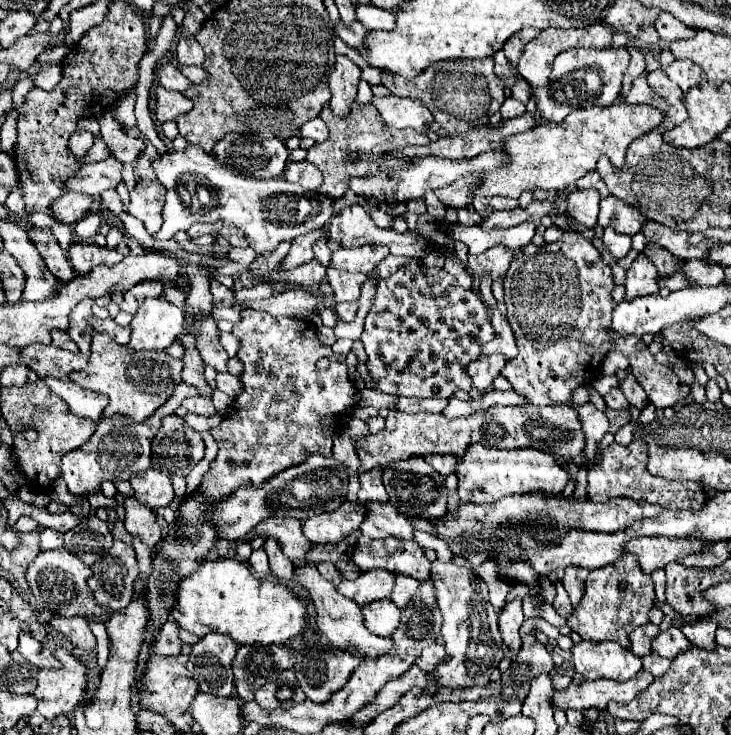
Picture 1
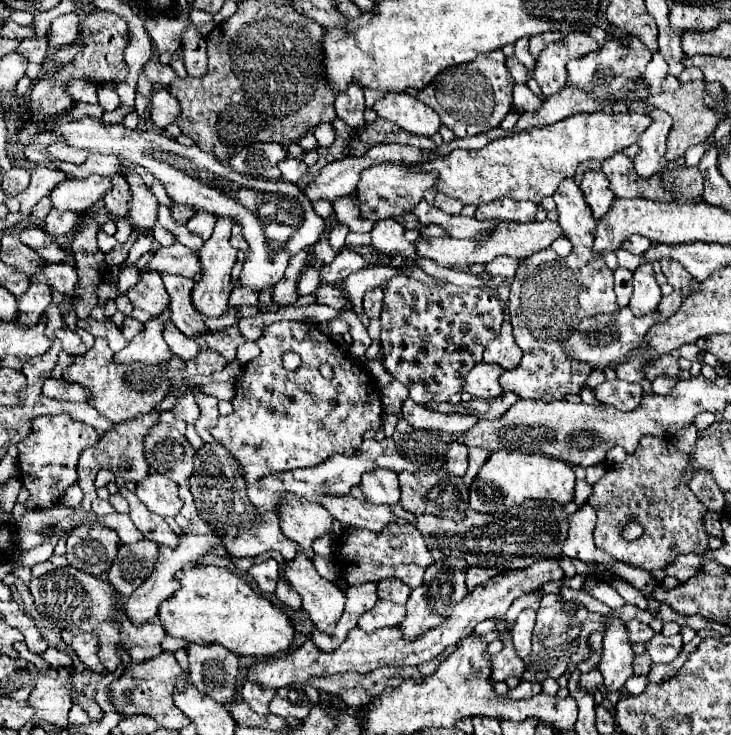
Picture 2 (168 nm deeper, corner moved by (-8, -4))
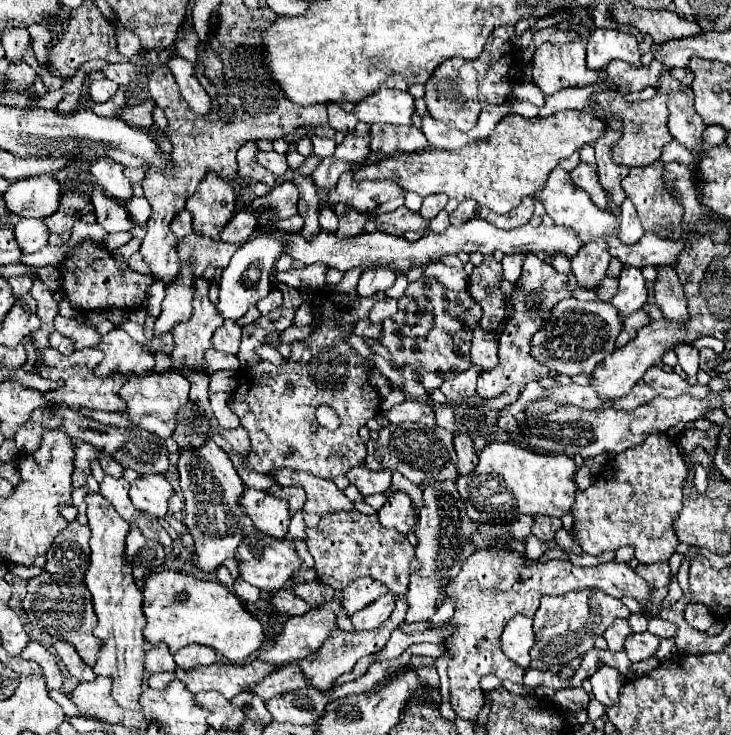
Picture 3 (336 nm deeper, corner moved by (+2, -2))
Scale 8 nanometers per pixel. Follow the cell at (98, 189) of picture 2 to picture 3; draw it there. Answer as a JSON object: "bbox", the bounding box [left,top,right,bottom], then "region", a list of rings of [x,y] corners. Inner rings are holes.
{"bbox":[4,174,60,218],"region":[[[48,174],[18,180],[6,190],[4,202],[12,214],[22,218],[46,218],[58,210],[60,184]]]}

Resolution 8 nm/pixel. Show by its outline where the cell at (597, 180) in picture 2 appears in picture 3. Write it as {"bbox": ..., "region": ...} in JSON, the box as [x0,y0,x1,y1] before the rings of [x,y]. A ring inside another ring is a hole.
{"bbox":[570,162,608,210],"region":[[[582,162],[578,168],[574,168],[574,170],[570,172],[570,178],[572,178],[574,186],[582,188],[600,210],[606,210],[608,196],[604,196],[604,188],[600,186],[598,174],[596,174],[596,170],[594,170],[592,166],[588,166],[588,164]]]}

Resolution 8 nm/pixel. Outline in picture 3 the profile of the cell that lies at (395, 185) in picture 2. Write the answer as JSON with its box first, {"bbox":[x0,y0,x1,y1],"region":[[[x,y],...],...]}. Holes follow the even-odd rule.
{"bbox":[327,171,402,212],"region":[[[352,171],[341,175],[336,185],[327,196],[327,203],[335,205],[337,203],[354,206],[360,212],[374,212],[376,206],[402,196],[402,188],[398,186],[396,180],[362,180],[354,182]]]}

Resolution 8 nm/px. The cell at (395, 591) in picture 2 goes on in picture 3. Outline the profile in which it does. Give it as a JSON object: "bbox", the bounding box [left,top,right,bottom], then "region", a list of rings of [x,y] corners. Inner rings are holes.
{"bbox":[340,578,388,616],"region":[[[358,578],[358,580],[350,582],[350,586],[340,590],[340,602],[342,602],[342,608],[346,610],[346,614],[352,616],[354,612],[362,610],[364,606],[374,602],[382,594],[388,594],[388,590],[386,590],[386,586],[382,586],[382,582],[378,582],[374,578]]]}

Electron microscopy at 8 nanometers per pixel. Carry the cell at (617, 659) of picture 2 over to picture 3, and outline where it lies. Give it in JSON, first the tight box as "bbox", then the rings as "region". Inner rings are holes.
{"bbox":[590,666,626,706],"region":[[[600,666],[596,674],[590,676],[590,680],[592,680],[592,694],[600,704],[604,706],[618,704],[620,688],[626,682],[626,678],[618,670],[610,666]]]}

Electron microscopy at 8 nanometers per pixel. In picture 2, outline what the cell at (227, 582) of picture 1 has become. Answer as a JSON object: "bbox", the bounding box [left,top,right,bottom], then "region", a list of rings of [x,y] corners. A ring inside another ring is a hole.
{"bbox":[158,566,294,656],"region":[[[198,566],[180,570],[176,576],[182,584],[158,612],[168,636],[186,638],[196,644],[222,644],[238,656],[274,656],[288,650],[294,640],[292,620],[270,600],[266,600],[240,574],[220,566]]]}

